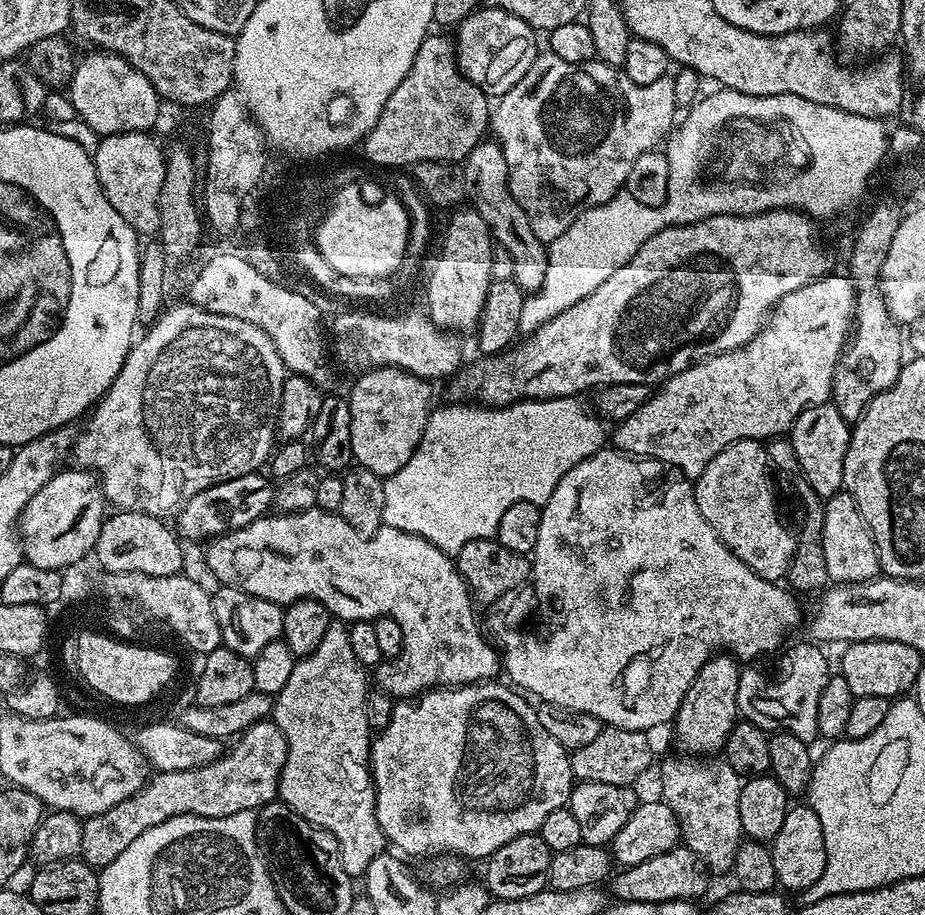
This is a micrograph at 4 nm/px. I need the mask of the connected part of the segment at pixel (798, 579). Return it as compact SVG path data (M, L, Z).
M772 438L767 441L768 463L773 469L776 468L784 476L792 479L792 488L796 491L798 499L804 503L804 525L796 536L796 545L794 546L794 558L790 558L786 584L793 593L816 592L829 587L830 581L828 571L826 570L826 550L822 550L822 526L824 525L824 505L825 501L818 494L814 494L814 486L806 482L806 478L800 472L798 458L792 449L792 441L788 438Z

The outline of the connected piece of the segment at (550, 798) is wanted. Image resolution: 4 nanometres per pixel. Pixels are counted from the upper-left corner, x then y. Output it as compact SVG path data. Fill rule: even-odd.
M481 682L478 684L461 684L459 686L437 686L415 697L404 698L394 706L394 714L385 728L379 729L378 735L372 741L370 749L370 767L372 784L376 788L376 813L378 826L382 826L382 834L389 845L392 844L405 857L436 856L451 854L457 858L464 856L480 856L486 858L498 850L498 846L506 846L510 838L518 838L527 832L539 833L542 821L553 810L565 807L572 796L574 777L569 749L562 747L542 726L536 717L536 708L528 705L529 701L515 687L507 683Z

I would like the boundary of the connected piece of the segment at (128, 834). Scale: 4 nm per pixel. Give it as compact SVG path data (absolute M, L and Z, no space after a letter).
M267 718L256 721L244 732L235 737L232 749L225 751L214 762L206 766L198 766L194 770L181 772L156 772L130 798L122 798L118 806L110 806L102 814L87 817L82 823L82 846L80 856L84 863L97 870L104 869L114 862L138 834L150 830L150 826L158 826L158 822L166 822L175 816L201 816L202 818L226 818L230 814L238 814L238 810L256 812L277 799L280 791L282 770L286 766L286 734L277 726L276 721Z

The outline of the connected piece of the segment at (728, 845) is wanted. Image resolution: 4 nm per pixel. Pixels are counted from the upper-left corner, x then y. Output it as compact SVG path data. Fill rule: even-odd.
M679 754L668 756L660 764L660 792L665 804L674 810L680 822L680 834L683 847L694 850L711 873L729 873L732 869L734 858L737 857L738 846L744 839L739 817L739 795L743 784L740 775L729 766L723 758L701 758L696 754Z

